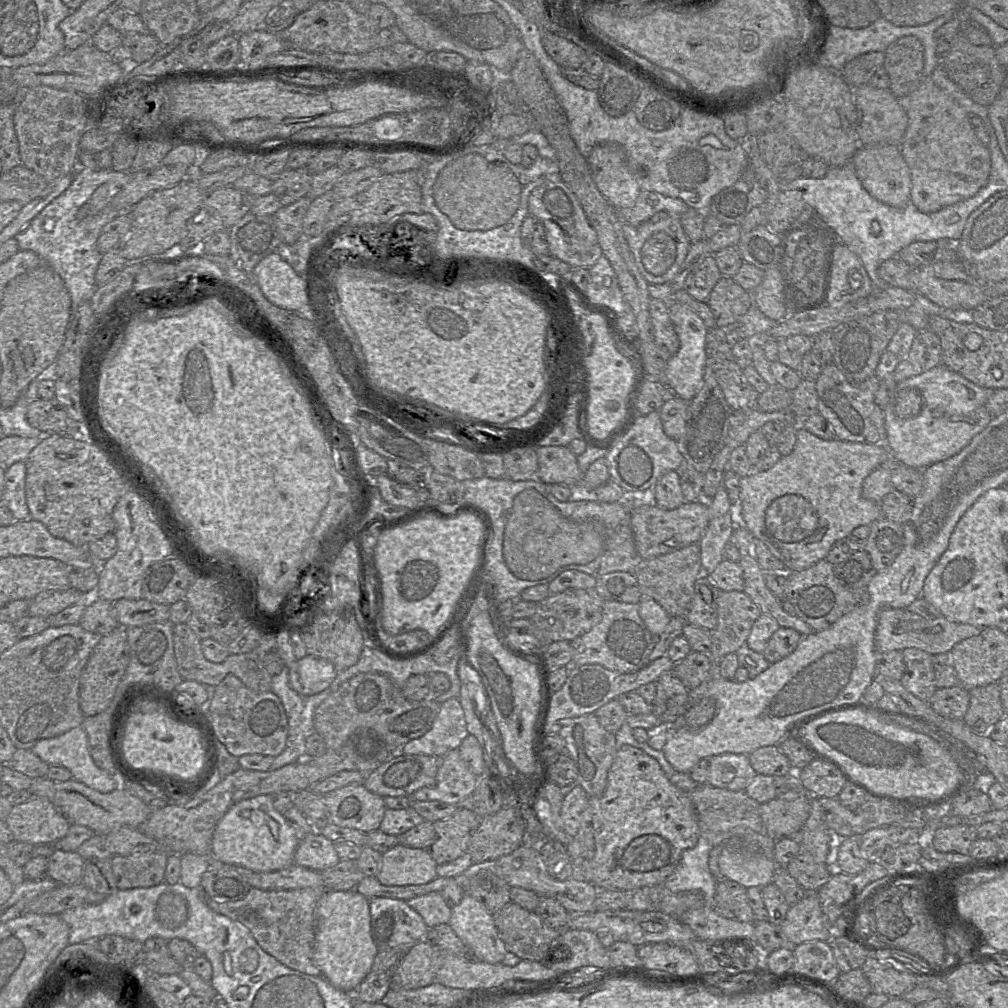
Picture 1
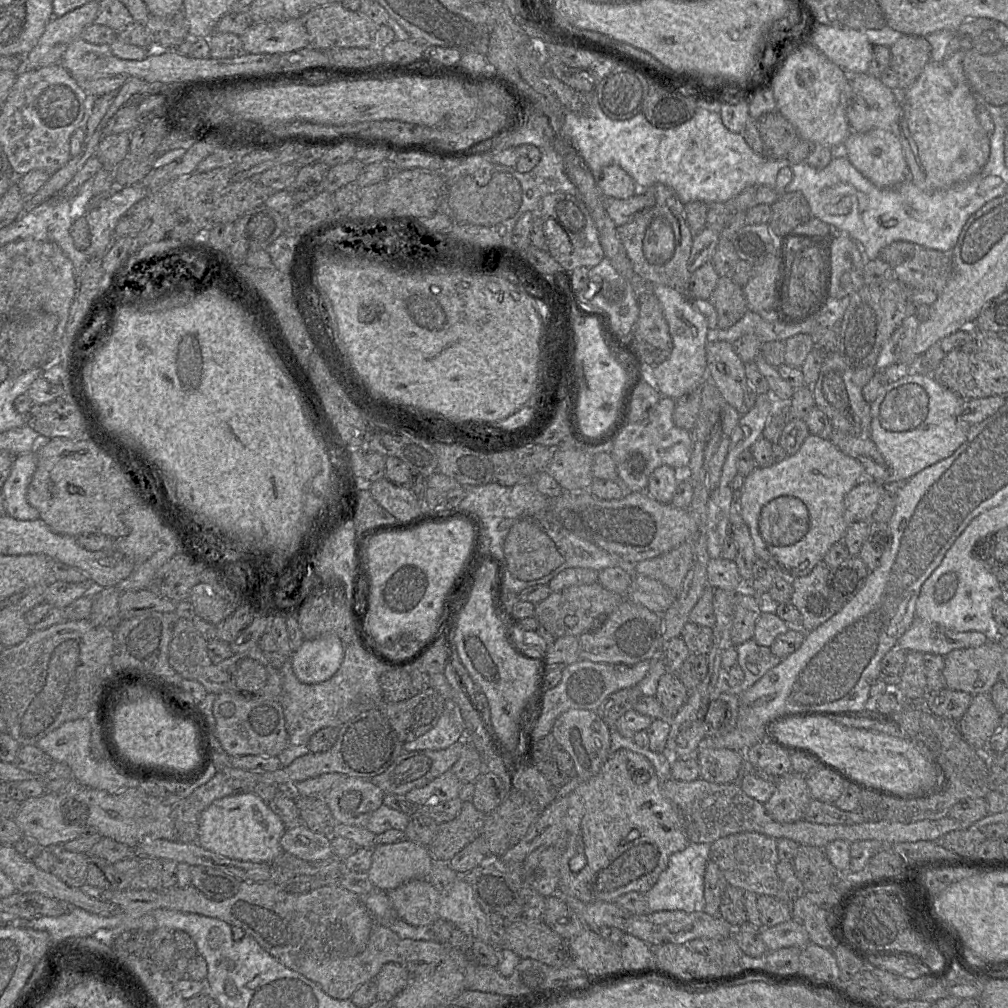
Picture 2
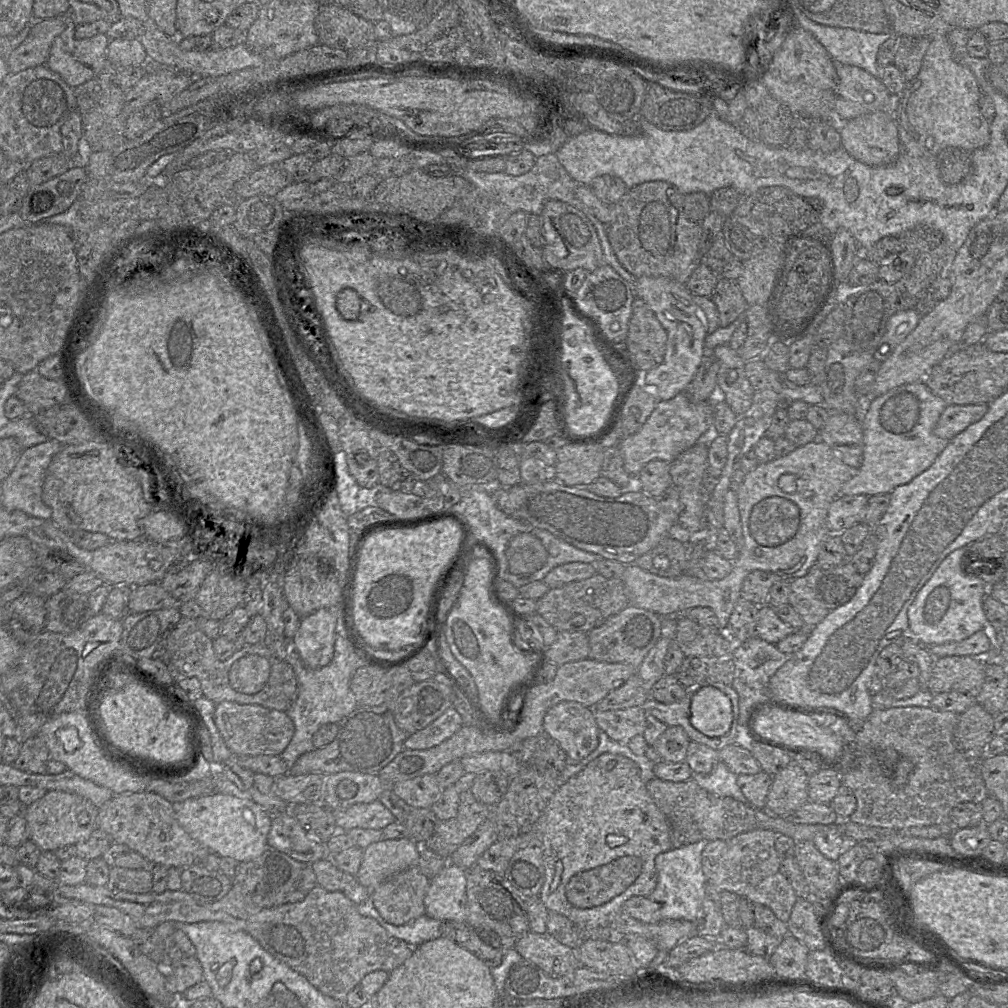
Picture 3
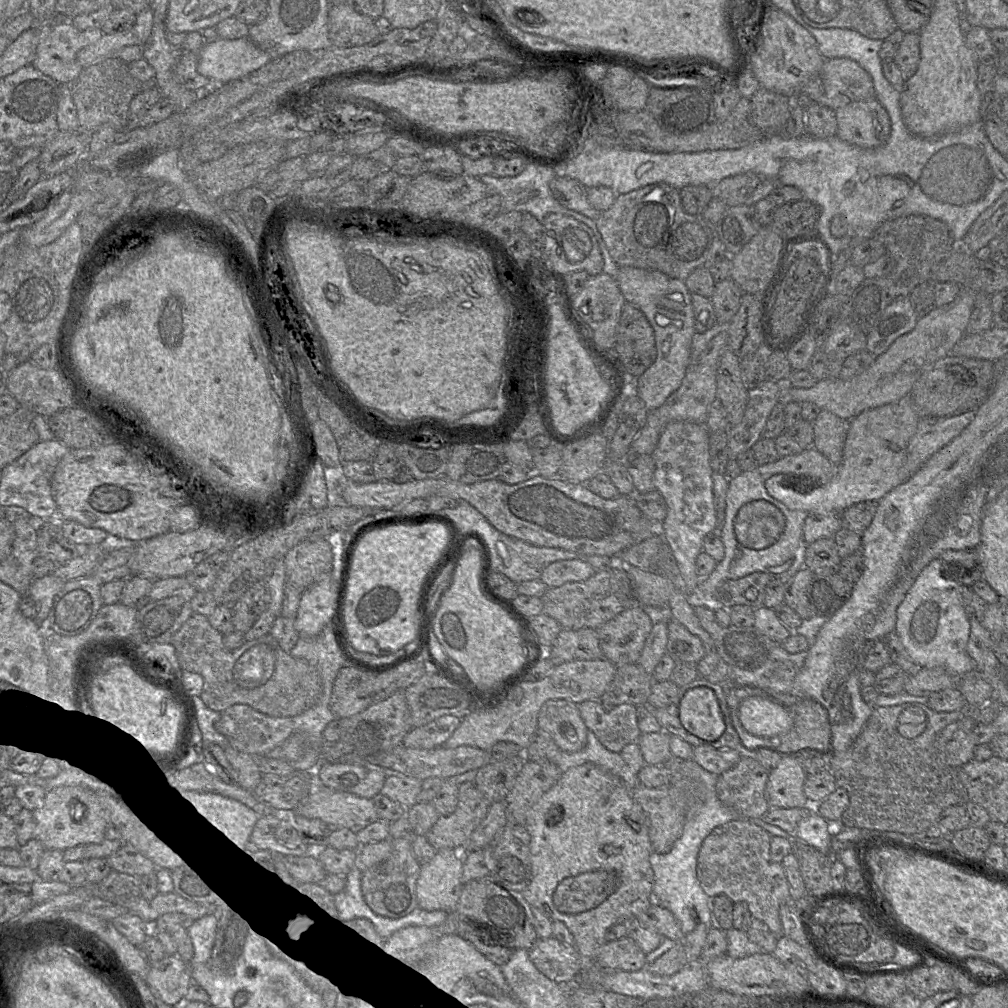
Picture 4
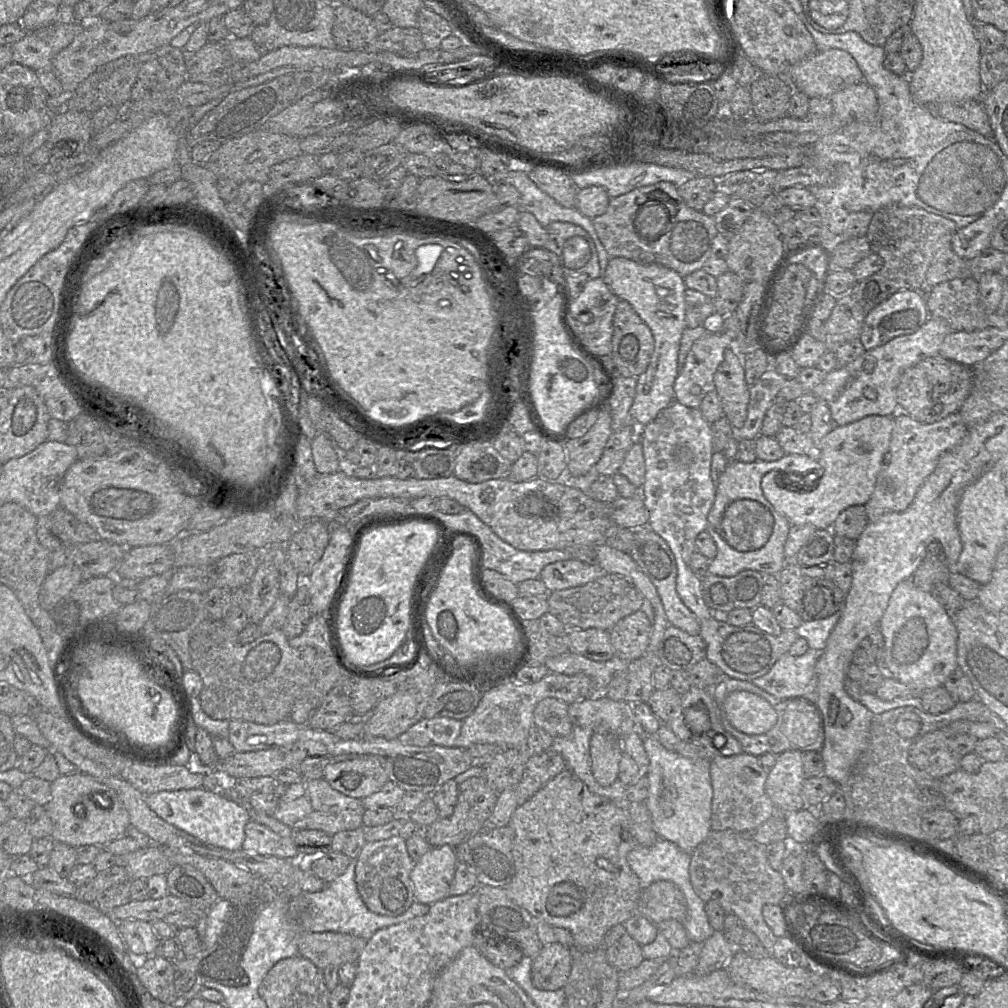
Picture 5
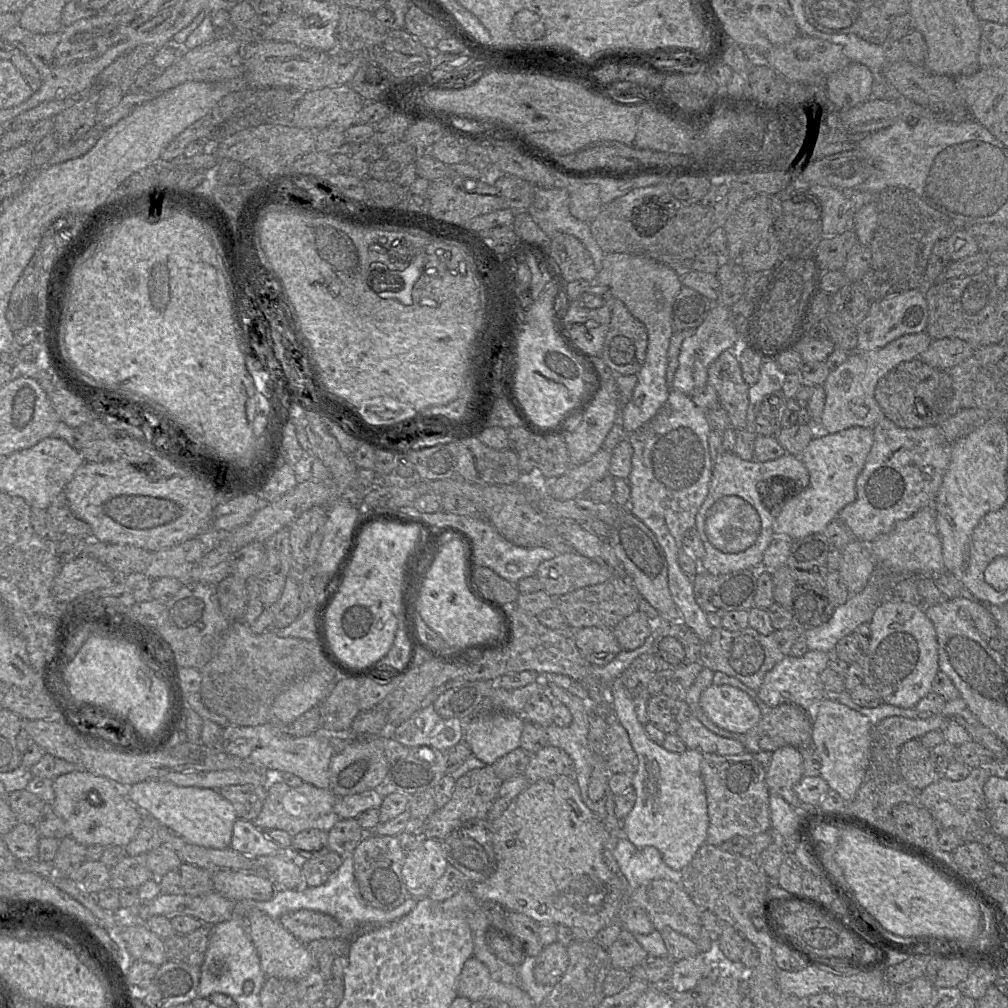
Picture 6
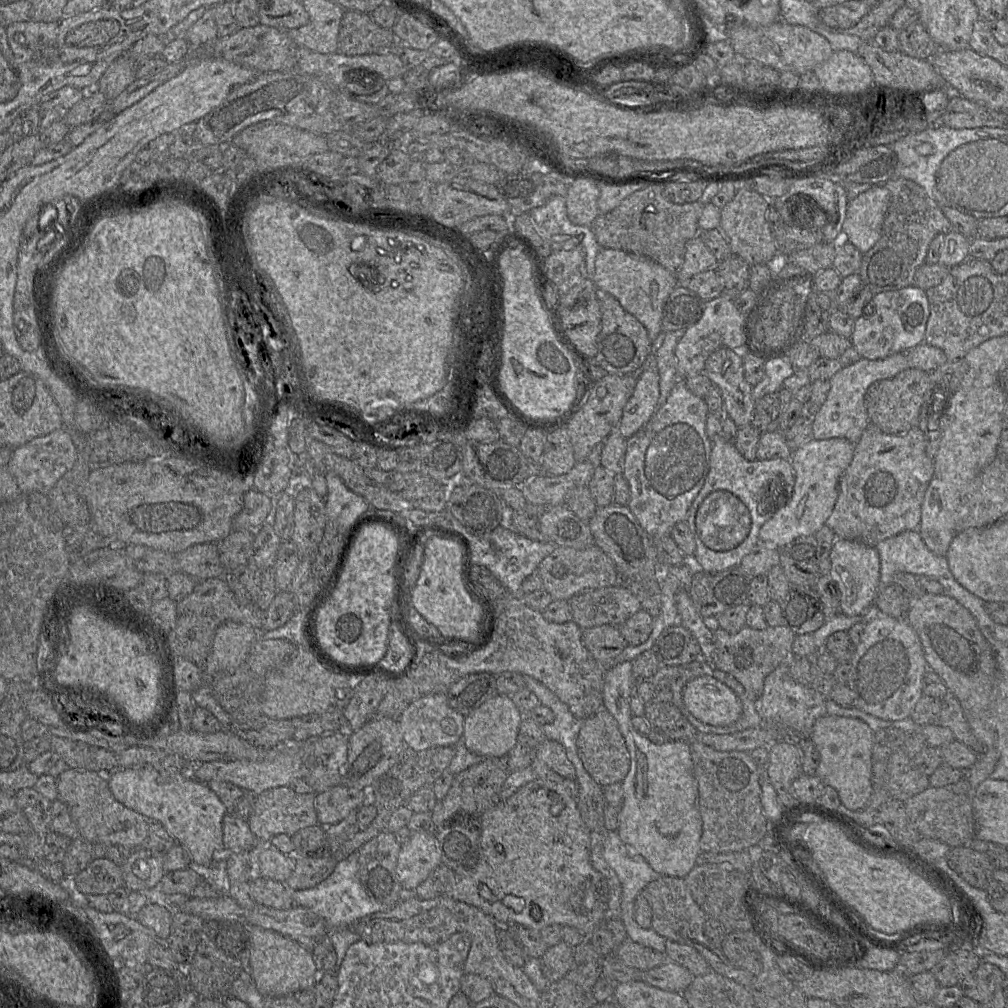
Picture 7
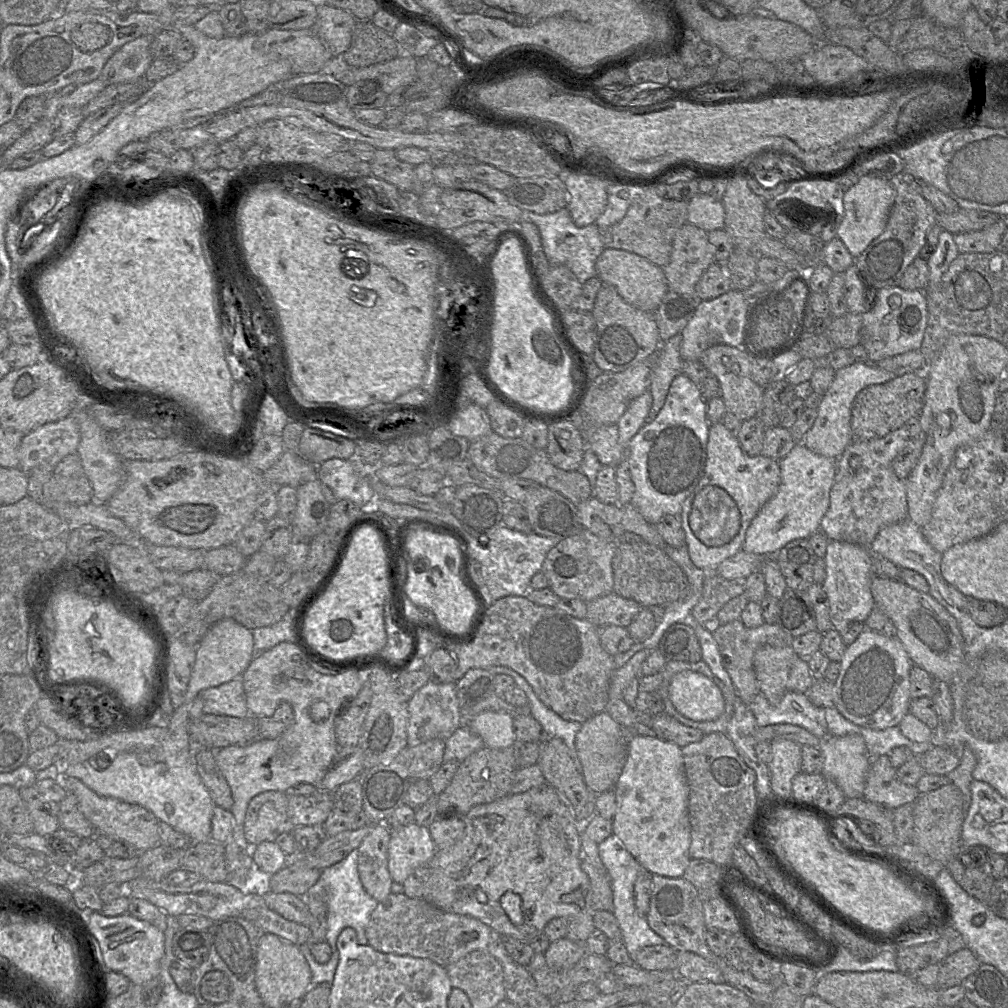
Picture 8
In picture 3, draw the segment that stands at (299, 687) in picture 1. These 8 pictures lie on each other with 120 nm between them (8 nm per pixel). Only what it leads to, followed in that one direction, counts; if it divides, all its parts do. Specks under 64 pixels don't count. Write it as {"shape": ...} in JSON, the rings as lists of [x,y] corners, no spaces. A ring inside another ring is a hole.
{"shape":[[[320,608],[301,618],[292,642],[307,668],[320,669],[333,659],[336,635],[337,608]]]}

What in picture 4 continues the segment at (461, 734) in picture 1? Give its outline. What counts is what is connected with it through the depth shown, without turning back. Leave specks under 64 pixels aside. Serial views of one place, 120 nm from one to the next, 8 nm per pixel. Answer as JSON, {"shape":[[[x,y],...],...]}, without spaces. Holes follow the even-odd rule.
{"shape":[[[444,715],[425,725],[411,728],[404,736],[401,745],[415,749],[440,747],[459,726],[461,719],[453,715]]]}

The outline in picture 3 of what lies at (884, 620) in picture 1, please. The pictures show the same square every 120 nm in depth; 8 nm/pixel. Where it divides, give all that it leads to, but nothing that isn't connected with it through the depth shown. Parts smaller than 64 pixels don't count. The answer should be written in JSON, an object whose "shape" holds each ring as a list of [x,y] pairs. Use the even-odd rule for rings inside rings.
{"shape":[[[983,630],[958,641],[925,646],[934,658],[947,656],[985,656],[990,649],[990,640]]]}

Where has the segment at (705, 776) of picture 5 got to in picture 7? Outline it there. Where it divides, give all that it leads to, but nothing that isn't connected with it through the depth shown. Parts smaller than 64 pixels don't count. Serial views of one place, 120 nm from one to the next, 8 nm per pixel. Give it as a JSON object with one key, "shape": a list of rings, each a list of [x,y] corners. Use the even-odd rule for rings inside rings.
{"shape":[[[632,661],[607,668],[603,684],[603,708],[617,720],[630,753],[630,770],[622,781],[624,801],[617,832],[621,840],[639,853],[663,876],[685,878],[701,853],[702,819],[698,806],[698,783],[694,777],[690,743],[668,741],[657,745],[641,735],[631,723]]]}

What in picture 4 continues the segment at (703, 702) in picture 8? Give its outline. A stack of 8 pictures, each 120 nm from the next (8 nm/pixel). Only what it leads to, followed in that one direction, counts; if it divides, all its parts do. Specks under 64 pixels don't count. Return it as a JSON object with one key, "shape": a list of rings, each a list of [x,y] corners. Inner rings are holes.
{"shape":[[[767,695],[746,698],[739,706],[742,727],[757,737],[776,737],[789,733],[794,727],[794,716]]]}

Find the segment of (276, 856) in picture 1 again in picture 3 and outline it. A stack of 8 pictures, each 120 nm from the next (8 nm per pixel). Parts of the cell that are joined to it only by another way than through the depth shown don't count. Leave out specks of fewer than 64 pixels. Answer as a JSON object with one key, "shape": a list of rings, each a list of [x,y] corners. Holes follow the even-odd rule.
{"shape":[[[214,792],[173,805],[180,826],[205,850],[241,863],[260,857],[268,848],[272,815],[247,795]]]}

